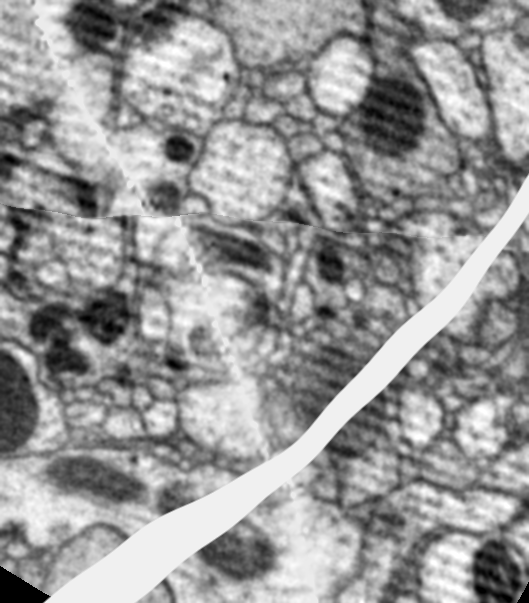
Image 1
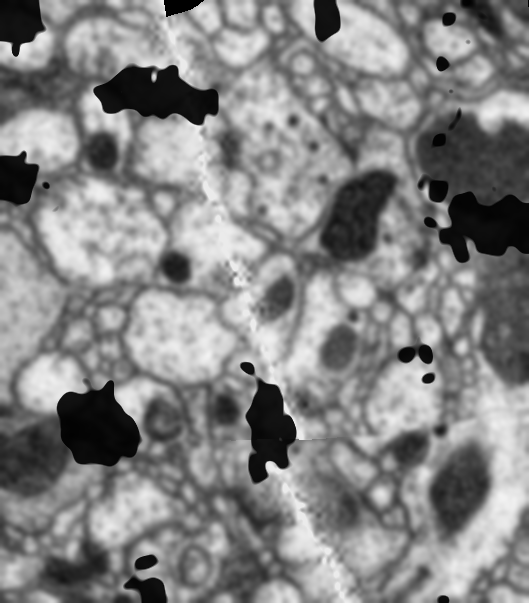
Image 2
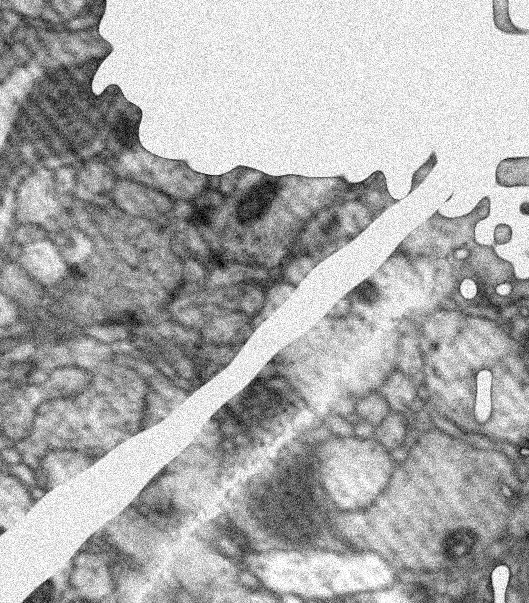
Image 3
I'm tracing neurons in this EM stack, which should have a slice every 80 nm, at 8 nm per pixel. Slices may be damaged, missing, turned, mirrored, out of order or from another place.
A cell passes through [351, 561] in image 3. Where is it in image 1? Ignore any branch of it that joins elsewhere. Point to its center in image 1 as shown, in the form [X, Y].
[452, 83]

